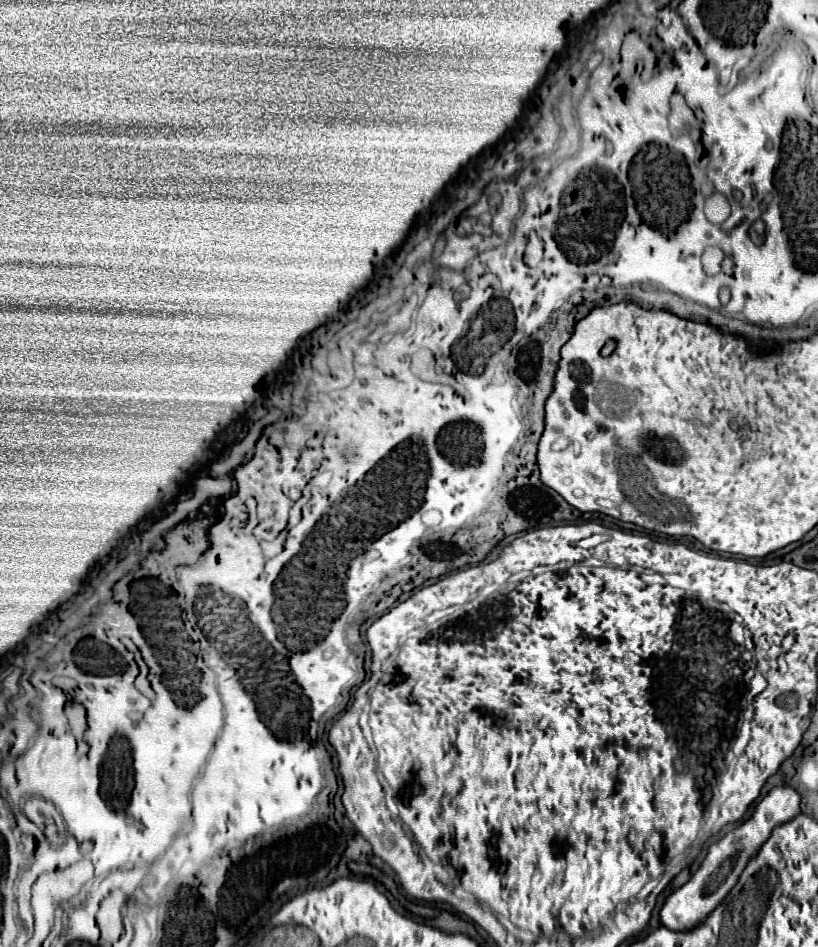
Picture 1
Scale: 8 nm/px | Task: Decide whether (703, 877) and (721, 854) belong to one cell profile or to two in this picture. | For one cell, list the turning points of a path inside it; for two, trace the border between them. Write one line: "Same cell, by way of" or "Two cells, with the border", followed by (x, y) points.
Same cell, by way of (711, 867)

